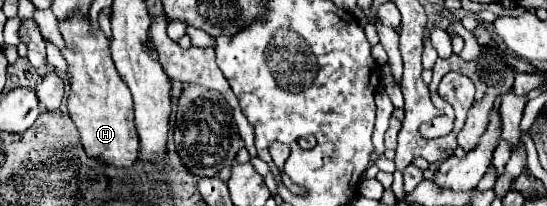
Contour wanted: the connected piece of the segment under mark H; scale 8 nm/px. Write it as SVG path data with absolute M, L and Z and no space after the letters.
M90 17L86 19L62 19L58 29L64 37L64 47L60 49L62 57L68 63L68 113L80 131L80 141L86 153L94 159L102 159L116 167L132 165L138 157L138 133L134 127L134 109L132 95L126 83L120 79L112 57L110 41L102 31L92 33Z

